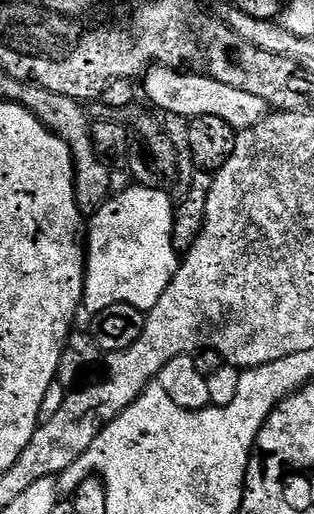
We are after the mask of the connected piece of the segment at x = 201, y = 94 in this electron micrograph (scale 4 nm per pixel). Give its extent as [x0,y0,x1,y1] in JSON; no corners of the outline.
[143,65,270,132]

